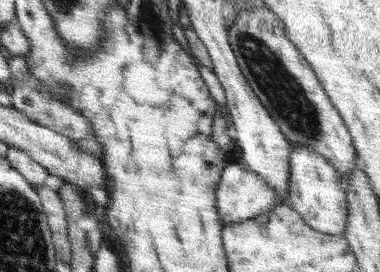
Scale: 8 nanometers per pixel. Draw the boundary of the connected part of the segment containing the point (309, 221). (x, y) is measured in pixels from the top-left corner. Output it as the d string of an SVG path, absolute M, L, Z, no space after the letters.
M291 144L290 192L288 202L310 228L331 236L343 236L347 231L349 210L344 192L343 180L336 174L334 167L328 164L317 152L305 146Z

